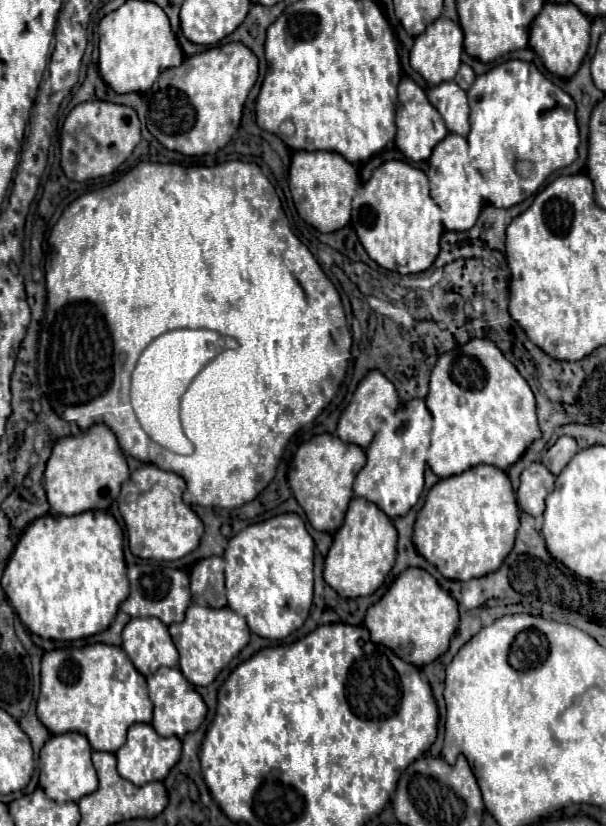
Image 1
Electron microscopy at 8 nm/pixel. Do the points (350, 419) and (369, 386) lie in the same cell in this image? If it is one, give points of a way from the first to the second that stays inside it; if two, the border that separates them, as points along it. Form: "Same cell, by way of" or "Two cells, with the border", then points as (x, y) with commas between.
Same cell, by way of (356, 420)

